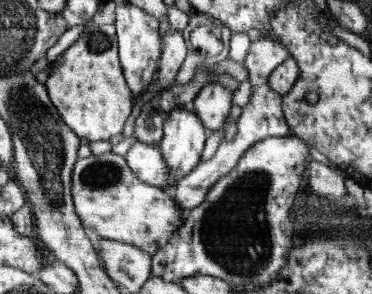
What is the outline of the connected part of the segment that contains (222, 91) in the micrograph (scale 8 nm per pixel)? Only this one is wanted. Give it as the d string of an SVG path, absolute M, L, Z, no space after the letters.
M208 82L194 99L193 112L198 114L202 127L208 134L218 131L227 122L232 108L233 94L222 84Z

